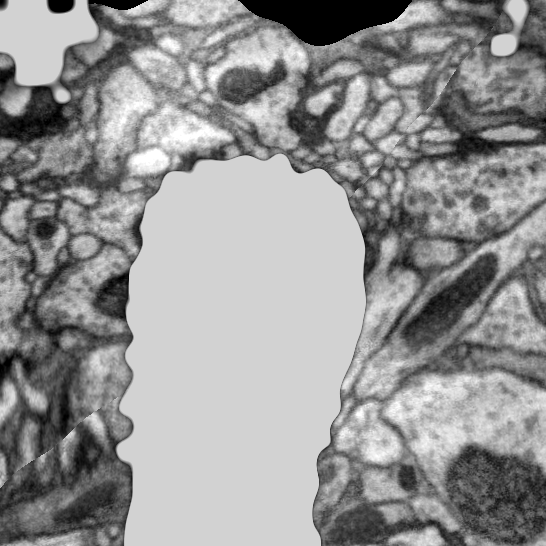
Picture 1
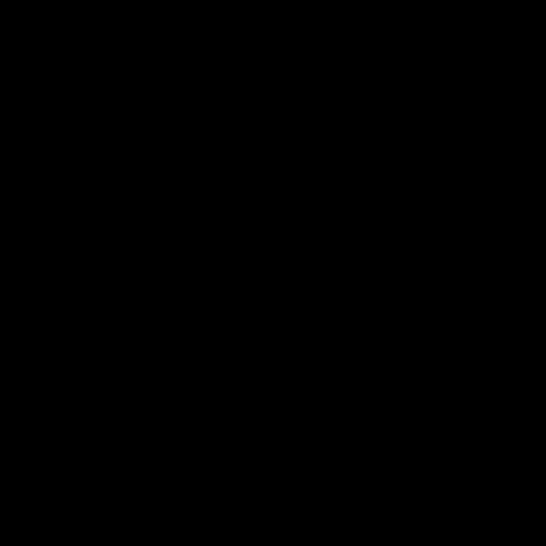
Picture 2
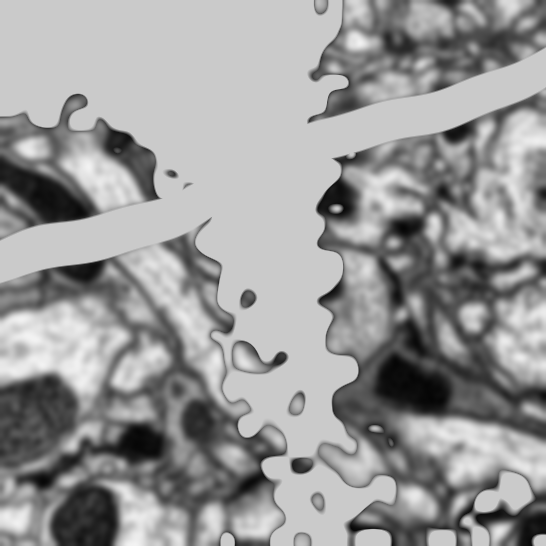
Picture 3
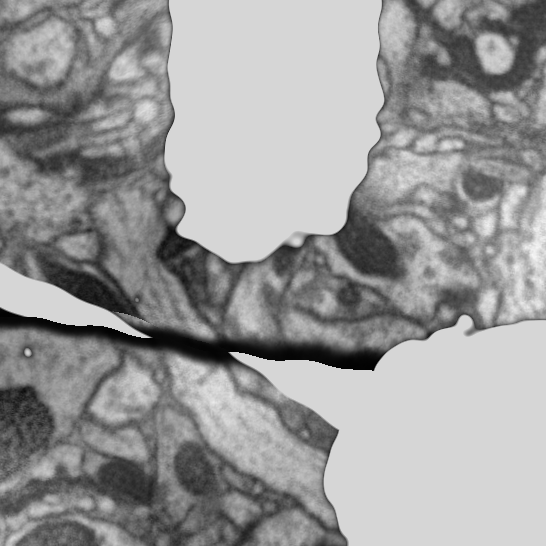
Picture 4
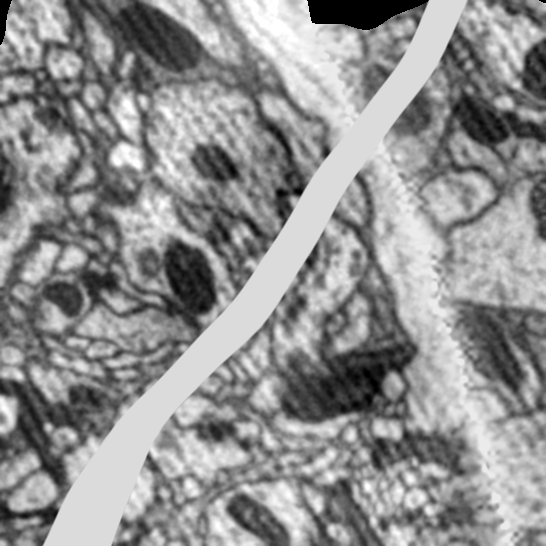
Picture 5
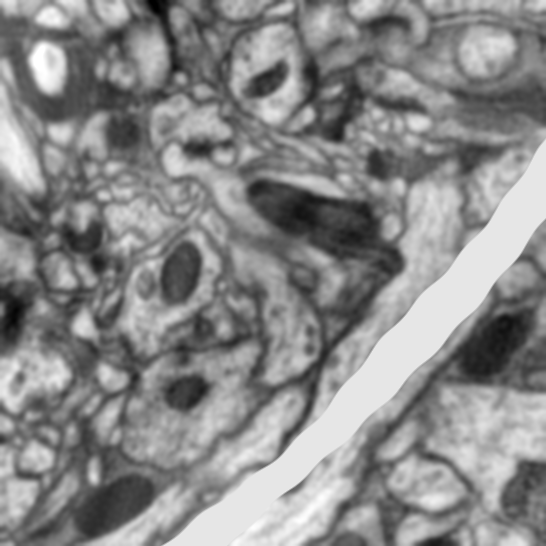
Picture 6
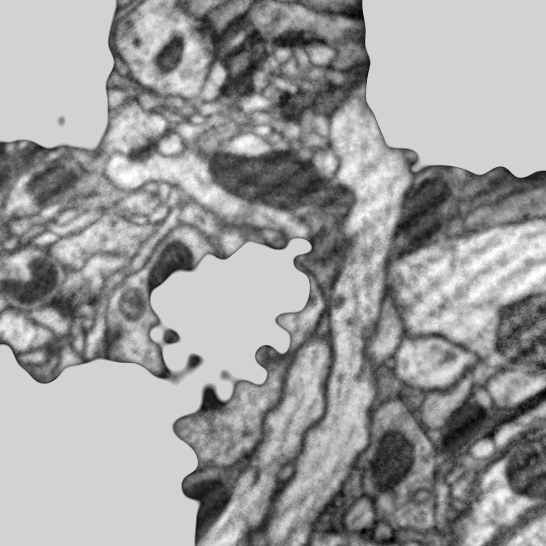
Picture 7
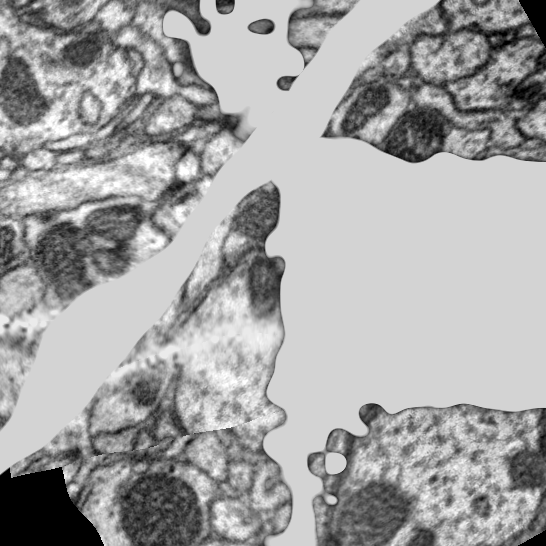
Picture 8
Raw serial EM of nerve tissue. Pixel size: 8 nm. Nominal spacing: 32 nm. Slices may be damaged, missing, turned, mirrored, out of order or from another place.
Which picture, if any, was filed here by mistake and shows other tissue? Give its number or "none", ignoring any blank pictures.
8

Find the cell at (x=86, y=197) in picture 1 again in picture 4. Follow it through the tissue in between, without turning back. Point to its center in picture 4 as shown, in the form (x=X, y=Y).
(x=451, y=145)

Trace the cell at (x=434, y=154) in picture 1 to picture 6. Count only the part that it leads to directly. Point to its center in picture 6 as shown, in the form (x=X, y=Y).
(x=411, y=140)

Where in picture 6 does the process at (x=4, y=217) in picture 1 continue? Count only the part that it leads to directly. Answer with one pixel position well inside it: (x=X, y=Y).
(x=58, y=269)

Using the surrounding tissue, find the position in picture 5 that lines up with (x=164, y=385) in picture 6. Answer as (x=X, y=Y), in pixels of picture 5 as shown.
(x=184, y=164)

